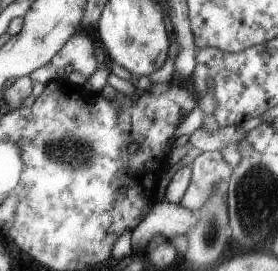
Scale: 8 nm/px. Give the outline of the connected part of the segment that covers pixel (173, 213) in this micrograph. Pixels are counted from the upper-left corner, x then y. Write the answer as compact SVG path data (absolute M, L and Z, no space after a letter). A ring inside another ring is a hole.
M157 201L153 204L150 213L136 226L132 232L133 254L144 252L154 236L165 236L171 239L186 232L198 222L198 217L192 210L172 204Z

